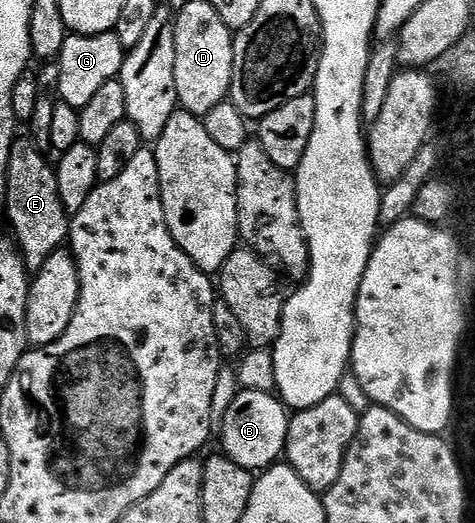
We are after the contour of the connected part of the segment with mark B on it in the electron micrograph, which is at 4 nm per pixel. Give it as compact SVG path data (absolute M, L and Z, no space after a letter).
M242 389L222 420L220 449L244 470L264 472L284 455L289 420L287 407L280 397L267 391Z

